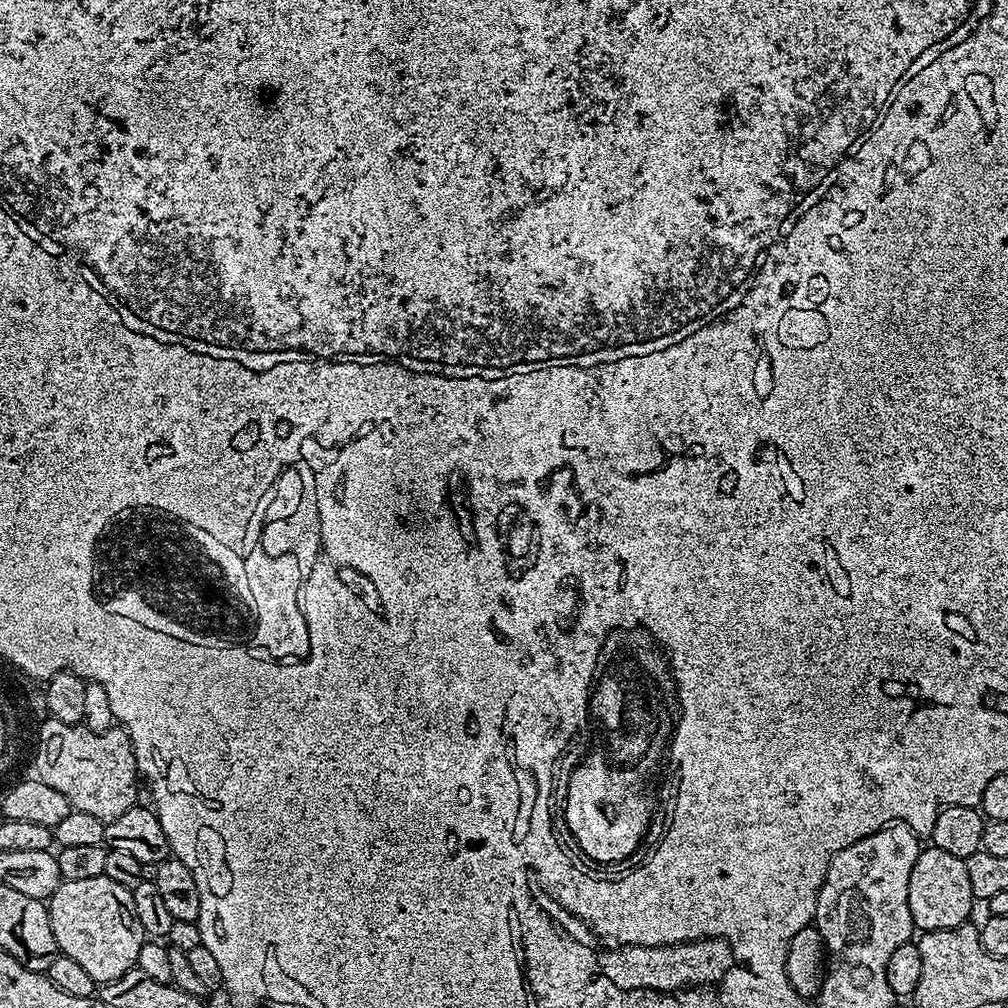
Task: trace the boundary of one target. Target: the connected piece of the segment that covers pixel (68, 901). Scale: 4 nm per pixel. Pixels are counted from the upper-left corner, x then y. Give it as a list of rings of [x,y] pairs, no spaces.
[[[104,875],[98,878],[86,878],[79,882],[66,880],[60,883],[58,890],[54,890],[54,894],[46,903],[48,913],[50,914],[50,930],[54,930],[54,942],[58,942],[60,952],[63,953],[63,955],[74,958],[74,962],[78,962],[78,966],[82,966],[82,970],[86,970],[86,974],[90,974],[90,978],[94,978],[97,985],[108,984],[114,978],[122,978],[122,974],[126,974],[131,968],[136,967],[138,950],[142,950],[142,946],[146,943],[146,934],[142,930],[142,922],[138,922],[138,914],[134,914],[132,889],[126,886],[118,886],[118,882],[110,882],[110,878],[106,878]]]

